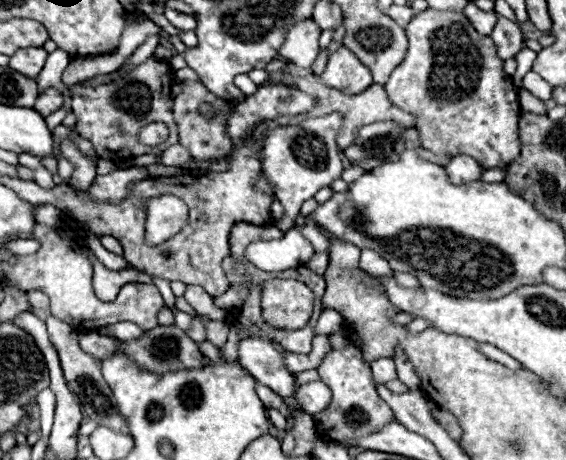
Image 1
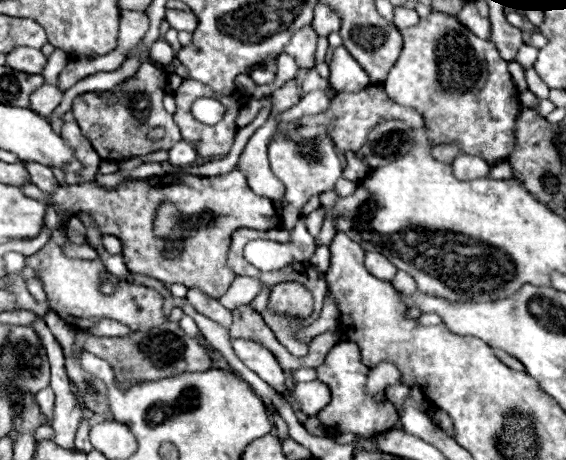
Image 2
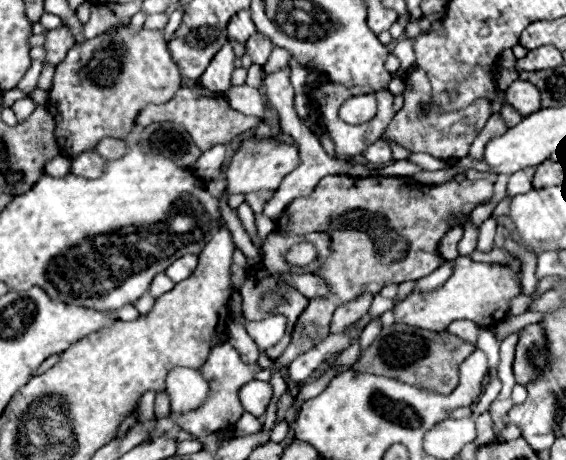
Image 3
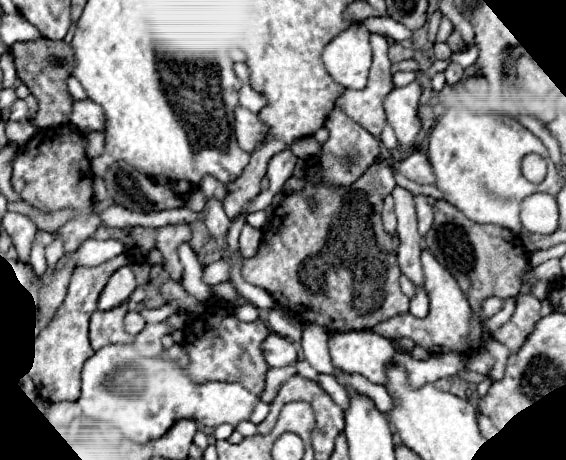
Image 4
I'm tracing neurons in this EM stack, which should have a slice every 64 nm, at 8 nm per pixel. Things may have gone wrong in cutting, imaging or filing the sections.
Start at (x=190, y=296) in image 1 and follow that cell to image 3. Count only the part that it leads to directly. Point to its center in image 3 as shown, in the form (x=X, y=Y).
(x=345, y=315)

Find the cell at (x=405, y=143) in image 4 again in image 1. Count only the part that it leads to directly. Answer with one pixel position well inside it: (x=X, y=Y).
(x=312, y=398)

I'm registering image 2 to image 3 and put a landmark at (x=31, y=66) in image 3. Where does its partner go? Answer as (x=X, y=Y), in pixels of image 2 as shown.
(x=534, y=66)

